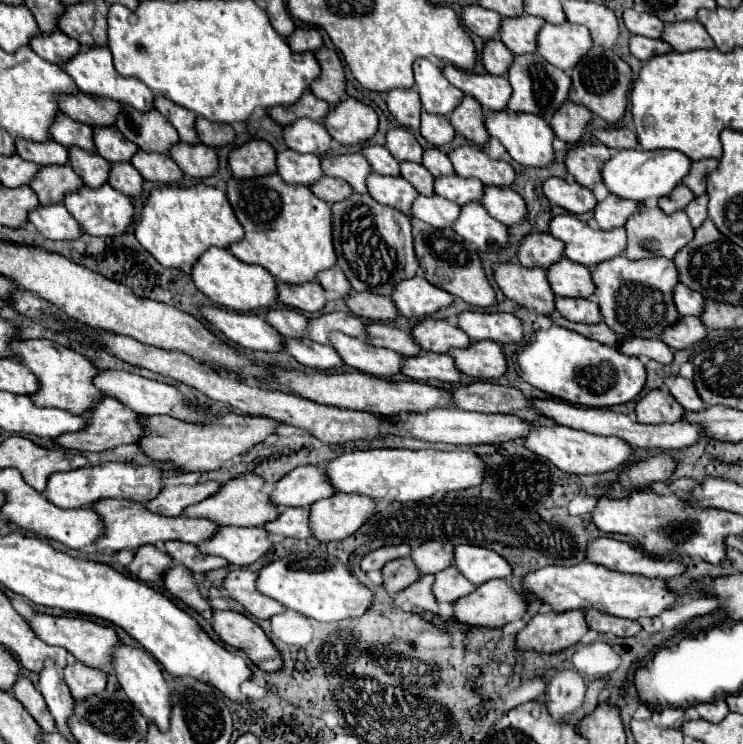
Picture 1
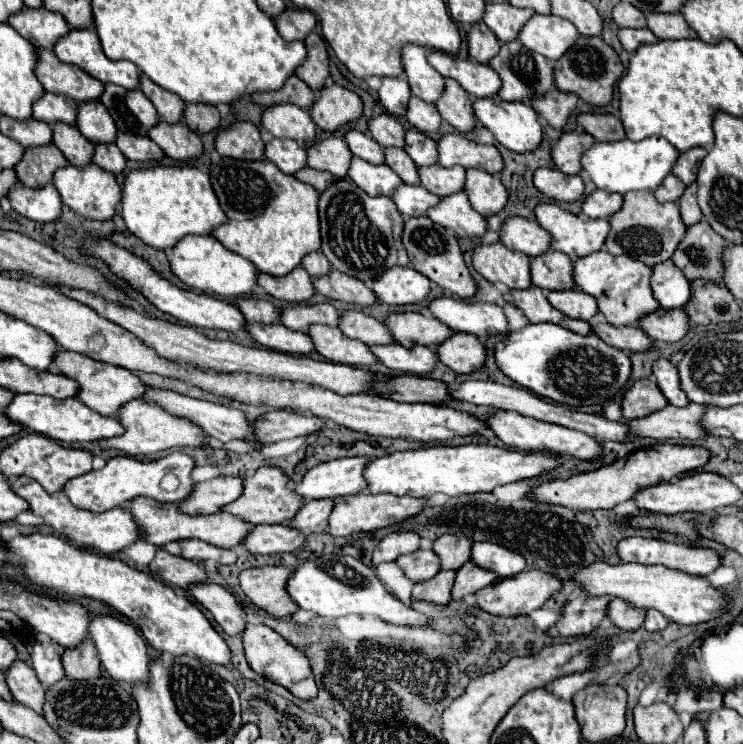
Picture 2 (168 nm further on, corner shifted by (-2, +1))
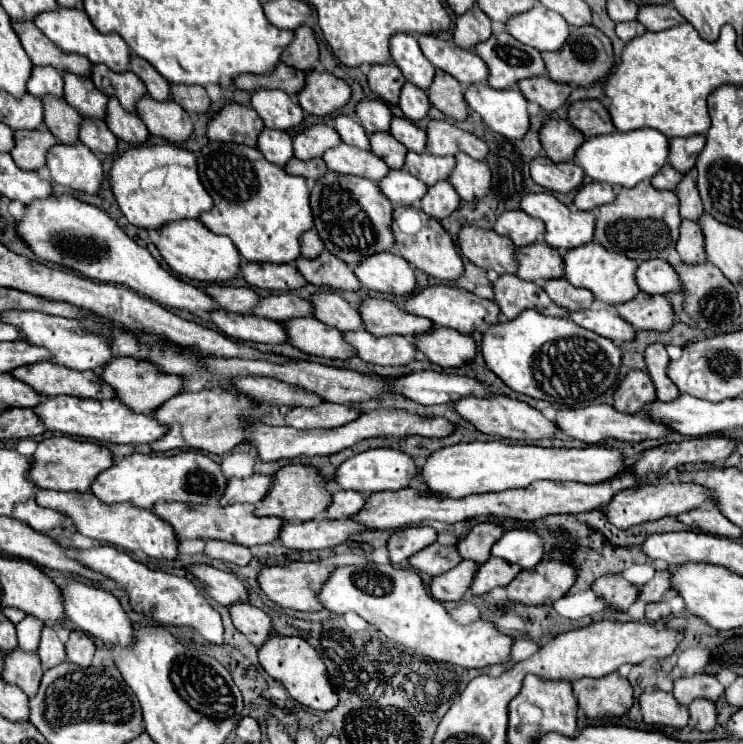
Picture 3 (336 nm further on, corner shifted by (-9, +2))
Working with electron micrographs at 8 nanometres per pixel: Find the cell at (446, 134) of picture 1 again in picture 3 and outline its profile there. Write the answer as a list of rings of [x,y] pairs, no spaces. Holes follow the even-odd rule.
[[[404,83],[402,87],[402,95],[400,95],[400,101],[398,101],[398,107],[402,109],[402,113],[410,119],[410,121],[420,121],[420,119],[426,119],[428,117],[428,111],[430,111],[430,99],[428,95],[414,87],[412,83]]]

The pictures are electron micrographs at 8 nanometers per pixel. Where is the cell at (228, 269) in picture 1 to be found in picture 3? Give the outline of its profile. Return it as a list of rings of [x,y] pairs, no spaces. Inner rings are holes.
[[[186,219],[180,223],[170,223],[158,231],[156,245],[160,249],[160,255],[170,265],[170,269],[178,275],[184,275],[192,281],[204,281],[204,283],[226,283],[240,273],[240,261],[238,249],[232,245],[228,237],[220,237],[206,229],[196,219]]]

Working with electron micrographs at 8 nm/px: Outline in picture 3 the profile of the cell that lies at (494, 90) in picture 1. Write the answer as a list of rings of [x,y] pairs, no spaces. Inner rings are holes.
[[[418,35],[418,43],[426,59],[436,69],[450,73],[462,85],[488,83],[488,67],[476,53],[466,51],[462,47],[454,47],[450,41],[434,37],[436,35]]]

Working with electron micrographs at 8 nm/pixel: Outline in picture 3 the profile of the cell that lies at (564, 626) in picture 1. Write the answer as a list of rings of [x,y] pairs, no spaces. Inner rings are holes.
[[[606,575],[606,577],[600,577],[592,583],[592,591],[604,599],[604,603],[610,607],[610,609],[616,609],[616,611],[626,611],[638,597],[638,591],[634,589],[634,585],[630,585],[626,579],[622,577],[614,577],[614,575]]]

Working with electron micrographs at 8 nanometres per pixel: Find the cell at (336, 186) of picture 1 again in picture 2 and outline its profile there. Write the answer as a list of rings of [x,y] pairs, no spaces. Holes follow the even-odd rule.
[[[305,166],[303,170],[295,172],[293,174],[297,180],[305,182],[305,184],[311,184],[317,192],[323,192],[323,188],[327,188],[327,184],[335,182],[335,178],[329,174],[329,172],[321,172],[321,170],[313,170],[309,166]]]

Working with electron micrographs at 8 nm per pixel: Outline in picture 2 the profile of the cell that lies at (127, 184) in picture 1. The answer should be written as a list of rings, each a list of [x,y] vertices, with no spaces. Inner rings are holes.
[[[95,144],[93,162],[111,174],[123,172],[125,168],[125,156],[119,152],[115,144]]]

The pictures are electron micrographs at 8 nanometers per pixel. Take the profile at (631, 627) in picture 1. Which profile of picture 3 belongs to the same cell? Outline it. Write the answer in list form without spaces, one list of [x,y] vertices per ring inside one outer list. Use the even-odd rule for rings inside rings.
[[[658,571],[646,585],[640,587],[638,599],[644,603],[658,603],[658,601],[670,601],[676,593],[670,589],[668,583],[668,573]]]

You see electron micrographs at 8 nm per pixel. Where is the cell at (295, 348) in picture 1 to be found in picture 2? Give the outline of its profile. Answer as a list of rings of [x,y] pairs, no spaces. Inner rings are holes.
[[[247,324],[245,328],[259,346],[287,354],[315,354],[315,348],[307,334],[289,330],[283,324]]]

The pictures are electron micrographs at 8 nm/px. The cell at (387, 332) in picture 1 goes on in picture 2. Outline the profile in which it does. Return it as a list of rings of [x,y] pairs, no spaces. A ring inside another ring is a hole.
[[[345,310],[339,318],[339,328],[343,330],[345,336],[361,340],[365,344],[391,344],[395,342],[393,336],[387,332],[385,324],[381,324],[379,320],[363,314],[363,312],[353,312],[353,310]]]

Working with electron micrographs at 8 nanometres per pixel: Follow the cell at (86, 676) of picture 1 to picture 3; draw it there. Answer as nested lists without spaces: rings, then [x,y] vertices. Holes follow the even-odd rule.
[[[72,631],[70,639],[66,641],[66,653],[68,659],[78,667],[90,667],[92,657],[96,653],[94,639],[84,631]]]

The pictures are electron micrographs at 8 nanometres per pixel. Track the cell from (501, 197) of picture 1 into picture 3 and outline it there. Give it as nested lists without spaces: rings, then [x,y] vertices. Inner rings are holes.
[[[464,153],[456,155],[456,167],[450,175],[450,183],[464,201],[484,199],[486,191],[490,191],[490,179],[492,175],[486,163],[476,161]]]

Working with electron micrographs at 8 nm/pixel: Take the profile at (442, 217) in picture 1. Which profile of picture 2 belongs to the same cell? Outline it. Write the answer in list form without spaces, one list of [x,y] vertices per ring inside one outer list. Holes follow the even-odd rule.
[[[401,184],[393,190],[391,200],[395,202],[401,216],[411,218],[411,216],[425,216],[427,208],[431,208],[431,204],[435,204],[435,200],[439,200],[439,196],[427,192],[423,186]]]

